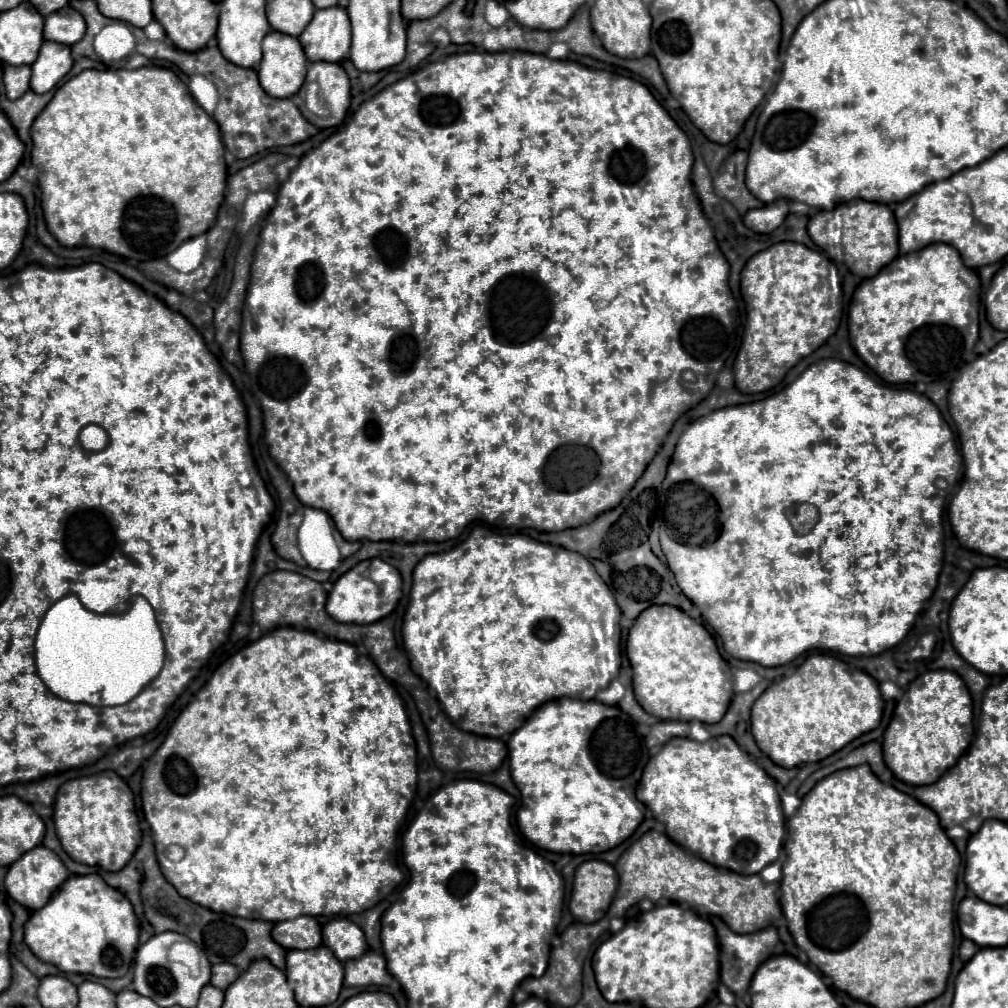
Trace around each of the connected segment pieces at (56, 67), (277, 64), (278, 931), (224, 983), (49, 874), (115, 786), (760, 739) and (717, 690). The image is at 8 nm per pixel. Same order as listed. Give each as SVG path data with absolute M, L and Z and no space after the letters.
M43 42L37 60L31 64L31 90L45 94L55 88L63 76L71 70L71 48L57 42Z
M271 30L263 40L263 60L257 72L261 88L273 98L291 98L303 86L305 70L307 60L299 40Z
M313 916L283 920L273 926L273 940L287 950L307 950L321 946L321 926Z
M213 964L211 966L211 984L221 990L225 990L237 976L239 976L239 970L233 964Z
M37 846L33 850L25 852L25 856L21 856L21 860L17 860L15 864L9 866L9 872L5 876L5 888L7 888L9 896L15 902L19 902L21 906L25 906L29 910L39 910L47 904L47 900L59 888L59 884L63 884L67 880L67 876L69 876L69 872L63 866L63 862L59 860L59 856L45 846Z
M111 770L67 780L57 792L53 818L63 850L75 862L99 866L107 872L119 872L131 860L141 842L133 794L123 778Z
M811 654L805 662L781 682L771 684L753 704L751 710L751 732L757 746L767 754L777 766L795 768L807 762L819 762L837 750L841 750L851 740L875 730L881 722L883 698L879 692L879 682L863 670L855 670L829 654Z
M649 606L629 630L627 658L633 668L633 690L647 714L661 720L699 720L715 724L727 712L733 698L733 676L717 652L713 636L675 606Z

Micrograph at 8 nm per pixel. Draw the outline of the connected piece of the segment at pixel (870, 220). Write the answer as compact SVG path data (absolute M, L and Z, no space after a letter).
M851 200L837 205L831 211L821 210L809 220L807 230L811 240L821 246L829 258L836 264L846 264L853 274L861 278L875 276L885 264L889 264L897 256L899 250L895 216L889 206L877 202Z

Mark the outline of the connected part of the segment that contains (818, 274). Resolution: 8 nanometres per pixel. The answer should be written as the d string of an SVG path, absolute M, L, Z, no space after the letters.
M779 242L757 252L741 272L747 326L733 366L737 390L765 392L777 386L801 358L817 350L838 328L841 293L836 265L820 252L797 242Z

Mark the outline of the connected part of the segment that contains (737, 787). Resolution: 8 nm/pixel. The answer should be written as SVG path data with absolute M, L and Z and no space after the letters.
M731 736L707 742L671 738L645 766L637 800L653 812L655 820L665 824L665 834L675 844L713 866L757 874L781 854L785 816L777 782Z

